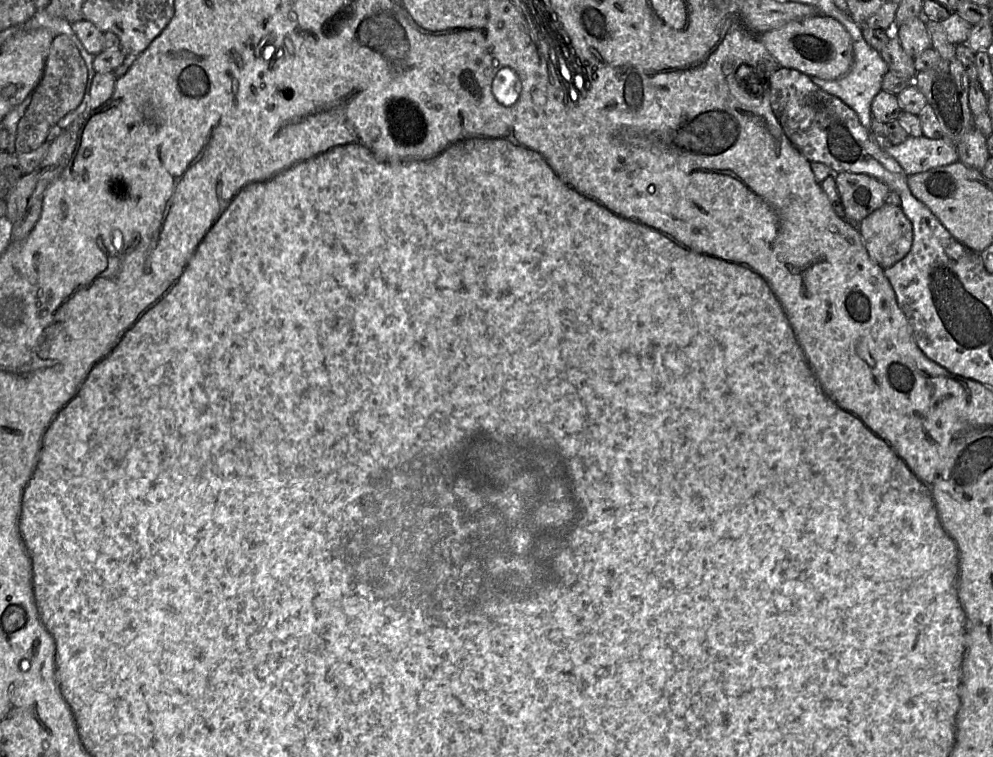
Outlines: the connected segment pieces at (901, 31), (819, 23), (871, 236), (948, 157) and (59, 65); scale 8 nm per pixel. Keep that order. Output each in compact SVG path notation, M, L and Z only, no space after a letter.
M913 17L899 25L897 38L904 51L913 59L931 47L923 17Z
M816 14L790 21L762 34L760 40L780 67L796 69L809 77L835 80L847 74L853 65L851 36L838 20L829 16Z
M885 203L857 228L870 258L882 269L900 261L911 249L913 227L900 206Z
M925 136L908 137L899 145L880 141L880 147L901 166L907 175L913 175L959 161L956 145L942 139Z
M65 34L54 37L43 77L32 92L32 99L21 117L15 139L17 153L28 153L46 142L49 130L84 100L87 89L87 67L74 42Z

